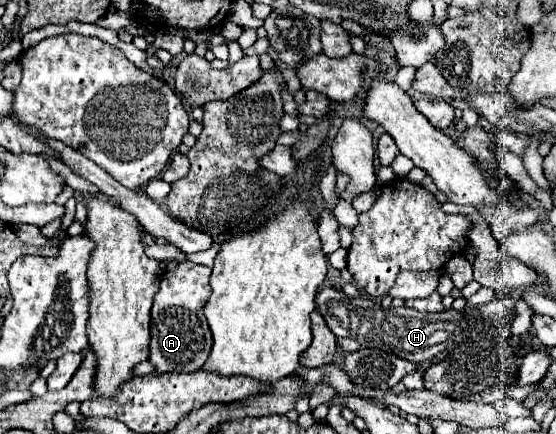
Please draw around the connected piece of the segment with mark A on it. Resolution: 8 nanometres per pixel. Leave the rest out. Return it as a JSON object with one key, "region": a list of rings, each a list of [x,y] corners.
{"region":[[[191,261],[179,263],[177,269],[163,275],[151,309],[149,361],[155,367],[155,375],[163,375],[165,371],[199,371],[207,361],[213,339],[201,309],[211,295],[209,275],[209,267]]]}

